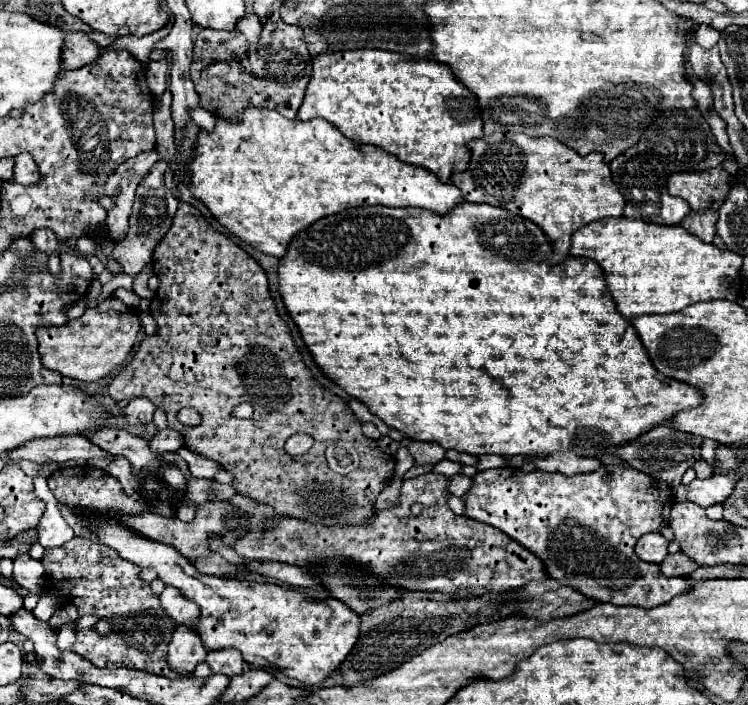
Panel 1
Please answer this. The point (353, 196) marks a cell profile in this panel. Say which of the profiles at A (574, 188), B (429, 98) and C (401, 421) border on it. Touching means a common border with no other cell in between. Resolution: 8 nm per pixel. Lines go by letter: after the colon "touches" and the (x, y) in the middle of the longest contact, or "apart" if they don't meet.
A: touches (458, 189)
B: touches (375, 146)
C: touches (371, 205)

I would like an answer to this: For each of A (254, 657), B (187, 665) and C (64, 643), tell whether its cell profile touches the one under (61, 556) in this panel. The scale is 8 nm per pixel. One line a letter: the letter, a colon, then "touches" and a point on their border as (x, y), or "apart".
A: touches (119, 554)
B: touches (166, 654)
C: touches (75, 635)

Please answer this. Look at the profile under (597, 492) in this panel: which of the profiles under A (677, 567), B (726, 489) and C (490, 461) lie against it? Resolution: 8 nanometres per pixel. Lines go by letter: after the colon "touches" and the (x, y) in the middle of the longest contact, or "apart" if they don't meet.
A: touches (670, 576)
B: touches (672, 494)
C: touches (493, 468)

